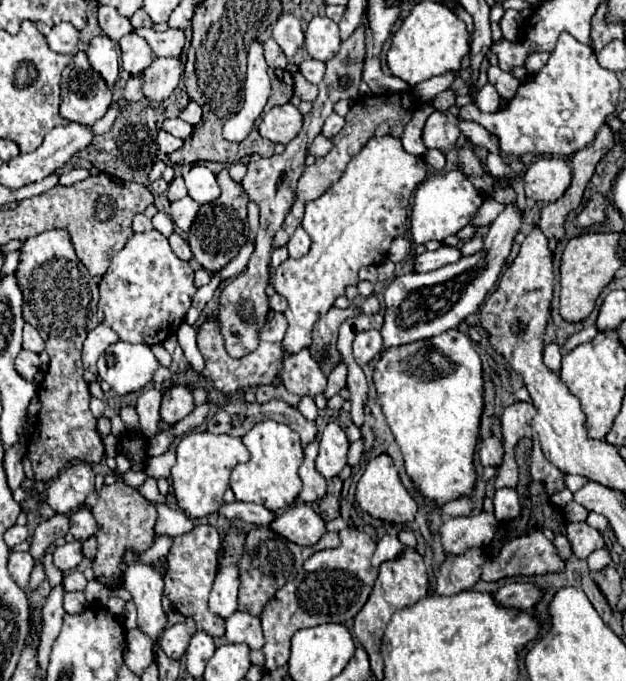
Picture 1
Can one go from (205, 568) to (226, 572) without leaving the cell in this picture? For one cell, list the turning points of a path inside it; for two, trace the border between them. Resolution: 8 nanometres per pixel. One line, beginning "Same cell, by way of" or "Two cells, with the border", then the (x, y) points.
Two cells, with the border (220, 536), (220, 548), (217, 552), (217, 573), (209, 596), (208, 605), (213, 614), (217, 614), (217, 616), (221, 616), (221, 618), (226, 619)

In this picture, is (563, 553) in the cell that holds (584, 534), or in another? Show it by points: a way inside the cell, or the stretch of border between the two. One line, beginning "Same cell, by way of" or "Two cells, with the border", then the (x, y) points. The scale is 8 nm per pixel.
Two cells, with the border (564, 533), (566, 537), (569, 539), (569, 542), (571, 543), (573, 557)

